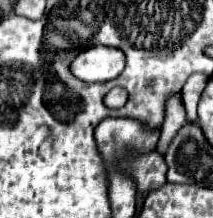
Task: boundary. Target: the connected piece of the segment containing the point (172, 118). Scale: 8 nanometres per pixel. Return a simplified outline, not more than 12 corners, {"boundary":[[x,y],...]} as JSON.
{"boundary":[[180,92],[166,98],[166,118],[158,152],[164,154],[176,130],[186,122]]}

